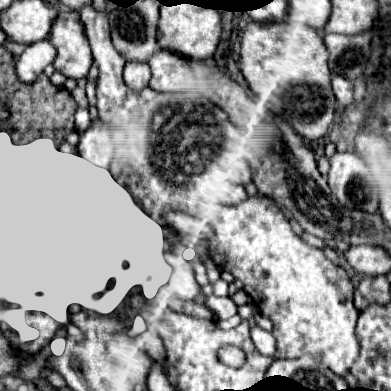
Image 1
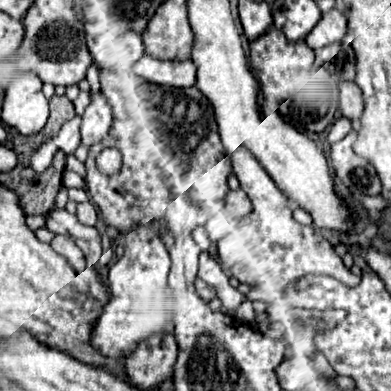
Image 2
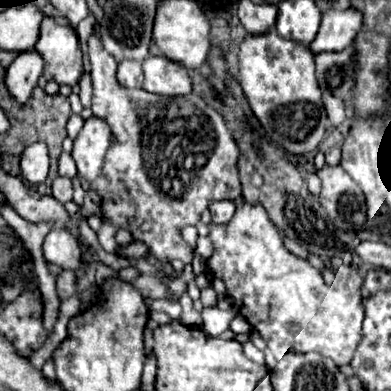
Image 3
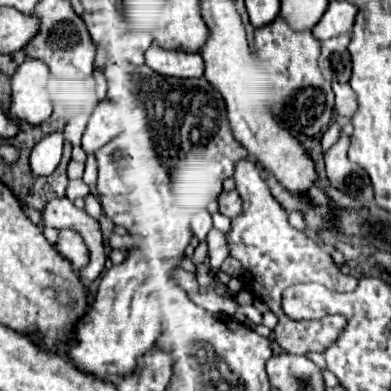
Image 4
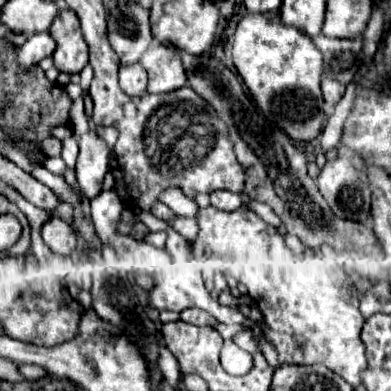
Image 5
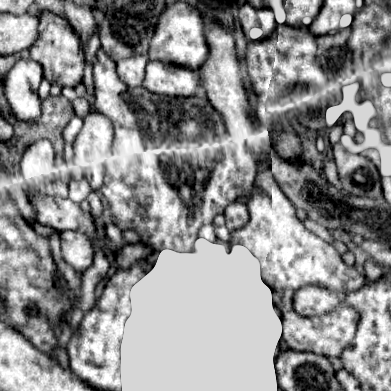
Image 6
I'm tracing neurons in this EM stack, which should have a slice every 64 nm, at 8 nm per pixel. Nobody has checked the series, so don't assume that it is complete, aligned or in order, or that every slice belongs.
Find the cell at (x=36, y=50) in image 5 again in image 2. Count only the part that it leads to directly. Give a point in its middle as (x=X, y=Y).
(x=26, y=109)

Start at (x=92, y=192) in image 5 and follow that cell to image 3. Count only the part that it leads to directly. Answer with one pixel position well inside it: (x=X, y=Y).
(x=94, y=140)

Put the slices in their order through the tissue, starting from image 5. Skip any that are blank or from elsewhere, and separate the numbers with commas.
5, 1, 3, 6, 4, 2

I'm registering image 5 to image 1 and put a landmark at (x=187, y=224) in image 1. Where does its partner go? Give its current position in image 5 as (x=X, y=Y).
(x=179, y=219)

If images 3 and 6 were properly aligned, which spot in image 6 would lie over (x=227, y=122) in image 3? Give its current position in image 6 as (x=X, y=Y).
(x=229, y=126)

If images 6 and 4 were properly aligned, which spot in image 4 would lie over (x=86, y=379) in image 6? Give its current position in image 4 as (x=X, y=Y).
(x=82, y=377)

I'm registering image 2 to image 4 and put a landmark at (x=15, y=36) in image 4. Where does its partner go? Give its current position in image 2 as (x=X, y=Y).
(x=10, y=40)

